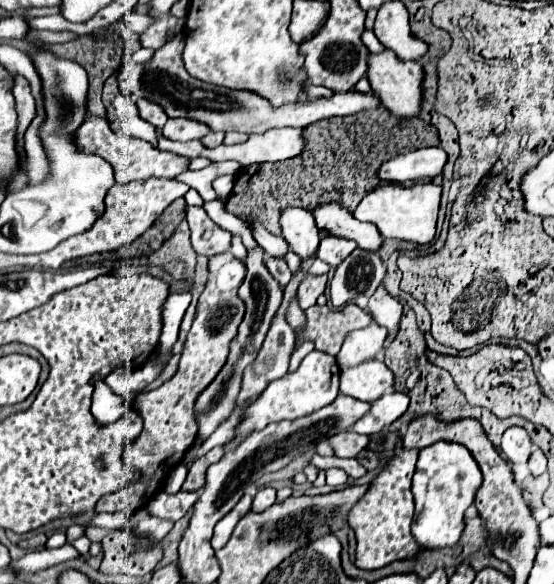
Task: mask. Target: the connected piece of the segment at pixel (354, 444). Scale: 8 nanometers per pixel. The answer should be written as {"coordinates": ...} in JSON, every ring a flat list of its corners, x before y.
{"coordinates":[[341,432,341,434,335,434,333,438,329,438,329,442,331,442,333,454,337,458,357,458,357,454,361,450,369,448,371,436]]}

